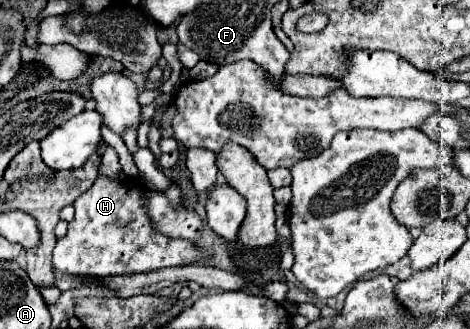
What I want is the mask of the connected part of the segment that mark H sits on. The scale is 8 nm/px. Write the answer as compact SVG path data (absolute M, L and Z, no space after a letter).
M98 176L90 190L86 190L78 200L74 200L76 216L68 224L68 232L64 238L60 238L54 246L54 258L52 266L54 270L60 270L64 274L72 276L92 276L92 278L106 278L106 276L124 276L124 274L138 274L138 272L152 272L166 266L184 266L200 260L202 256L210 254L204 250L198 250L188 240L172 240L152 230L150 220L146 216L146 208L142 202L142 194L146 192L142 180L126 180L124 184L112 182L104 176Z

